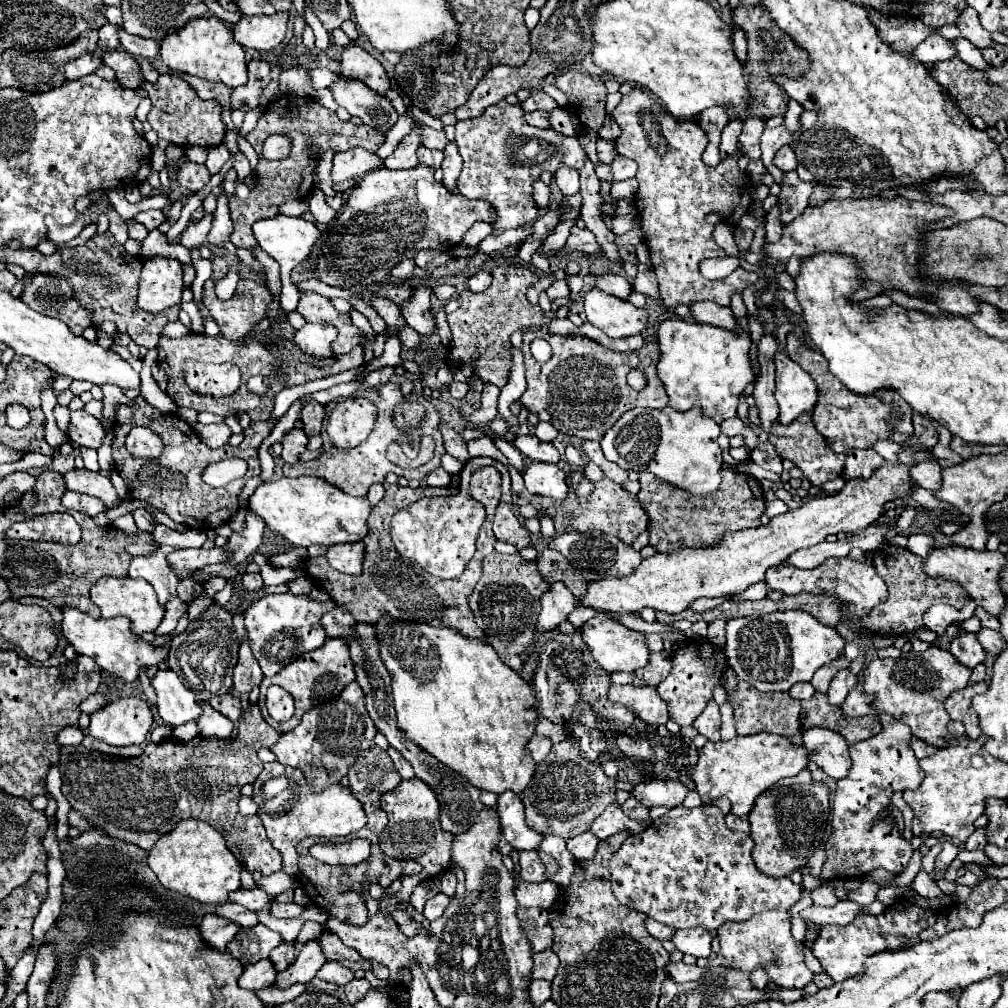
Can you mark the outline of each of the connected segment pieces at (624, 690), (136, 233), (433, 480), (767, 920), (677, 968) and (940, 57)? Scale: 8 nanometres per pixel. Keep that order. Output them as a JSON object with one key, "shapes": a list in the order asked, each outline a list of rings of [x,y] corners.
{"shapes":[[[[610,686],[610,700],[634,708],[646,724],[666,724],[668,708],[654,686]]],[[[128,220],[128,232],[130,232],[130,238],[136,242],[142,242],[148,236],[148,230],[142,224],[136,224],[132,220]]],[[[438,468],[436,472],[432,472],[428,478],[426,478],[426,484],[428,486],[448,486],[452,482],[452,476],[444,470],[444,468]]],[[[784,910],[760,912],[760,916],[752,916],[752,920],[744,922],[728,922],[718,928],[722,948],[710,966],[734,966],[742,972],[752,972],[756,966],[764,966],[774,984],[782,988],[804,988],[814,980],[814,972],[806,968],[804,946],[792,938],[790,926],[790,914]]],[[[670,962],[668,964],[668,972],[676,982],[690,982],[690,980],[698,980],[698,970],[704,972],[704,968],[698,966],[688,966],[684,962]]],[[[932,34],[918,44],[914,56],[920,62],[944,62],[956,58],[956,46],[950,40],[942,38],[940,34]]]]}

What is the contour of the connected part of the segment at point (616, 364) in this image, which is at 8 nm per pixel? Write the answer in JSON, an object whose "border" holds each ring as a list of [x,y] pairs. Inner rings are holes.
{"border":[[[526,332],[522,338],[522,354],[526,366],[526,382],[528,388],[520,396],[520,402],[534,414],[540,416],[542,422],[552,424],[558,432],[576,436],[580,440],[596,440],[604,438],[604,432],[616,424],[616,420],[636,408],[664,408],[668,406],[668,394],[664,392],[664,384],[660,384],[656,376],[656,360],[660,358],[660,348],[656,340],[646,340],[640,350],[614,352],[604,348],[602,344],[578,336],[558,336],[548,332]],[[534,338],[544,338],[552,346],[552,358],[544,364],[536,362],[530,354],[530,342]],[[630,370],[644,370],[648,378],[648,388],[636,392],[628,386],[626,374]]]}

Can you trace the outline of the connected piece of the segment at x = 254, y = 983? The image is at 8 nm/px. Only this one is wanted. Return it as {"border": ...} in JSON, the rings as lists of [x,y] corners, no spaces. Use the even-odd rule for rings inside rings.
{"border":[[[260,960],[256,964],[248,964],[244,966],[242,976],[238,978],[238,984],[246,990],[260,990],[266,986],[272,986],[272,982],[276,980],[276,970],[272,966],[270,960]]]}

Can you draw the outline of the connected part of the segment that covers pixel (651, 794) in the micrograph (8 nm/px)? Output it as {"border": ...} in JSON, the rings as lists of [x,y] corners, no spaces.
{"border":[[[652,780],[638,784],[632,790],[632,796],[636,796],[644,806],[680,806],[688,794],[688,788],[680,780]]]}

